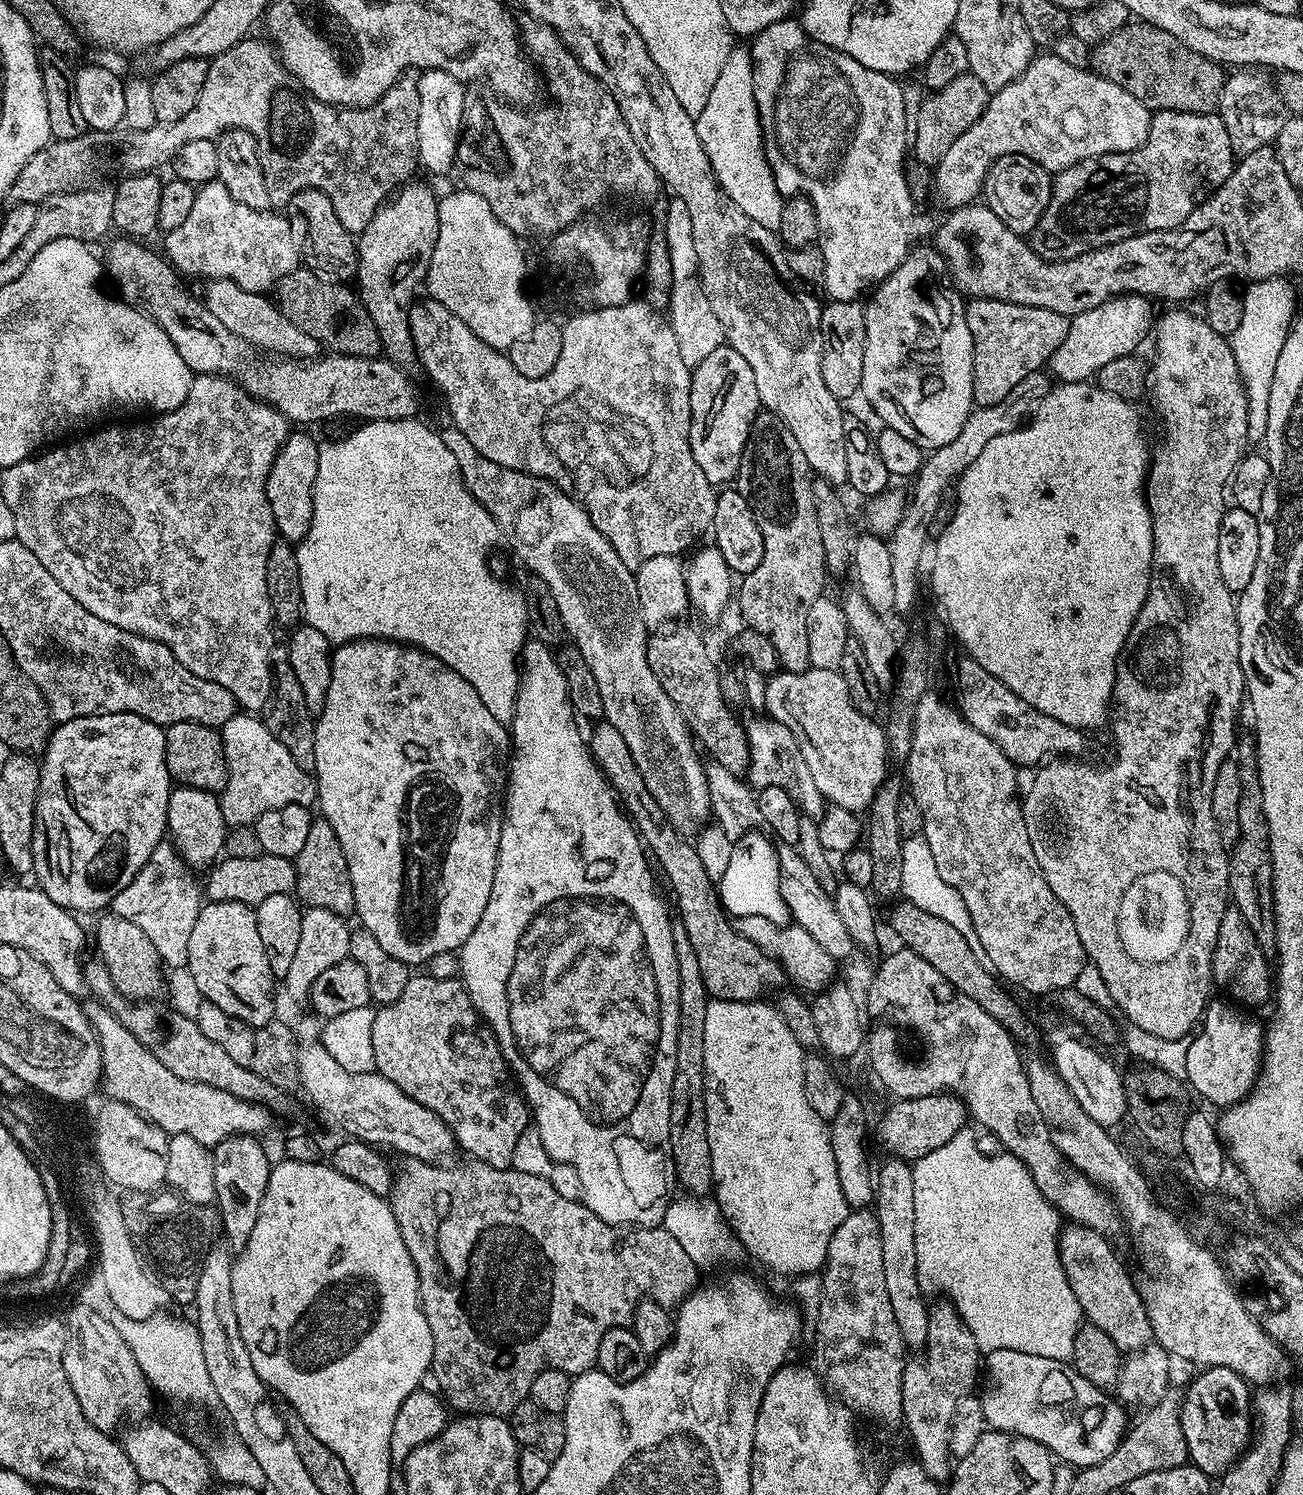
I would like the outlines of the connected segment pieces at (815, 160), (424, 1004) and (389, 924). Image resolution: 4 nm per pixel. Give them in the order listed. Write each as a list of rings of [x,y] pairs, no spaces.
[[[796,18],[779,20],[774,26],[762,30],[751,41],[750,51],[754,98],[760,115],[760,129],[764,132],[764,153],[768,159],[770,170],[774,174],[776,189],[785,198],[806,194],[816,207],[819,230],[818,247],[826,262],[823,291],[828,291],[827,295],[833,300],[857,299],[861,295],[859,292],[867,293],[873,286],[879,285],[880,281],[887,280],[888,275],[908,257],[909,251],[913,247],[912,227],[916,224],[918,205],[911,198],[904,173],[906,163],[904,151],[907,148],[909,151],[910,148],[910,112],[908,116],[908,108],[904,105],[904,92],[888,73],[870,70],[866,66],[862,66],[862,62],[847,56],[845,52],[839,52],[836,48],[826,46],[821,40],[811,40],[804,33],[803,23]]]
[[[409,975],[406,990],[398,1002],[377,1007],[372,1020],[372,1045],[374,1046],[375,1071],[381,1074],[398,1090],[402,1090],[414,1102],[422,1102],[426,1110],[434,1110],[442,1122],[452,1131],[457,1145],[469,1152],[473,1161],[506,1168],[514,1158],[514,1145],[522,1130],[530,1127],[530,1109],[520,1091],[514,1073],[504,1061],[492,1029],[476,1012],[470,1002],[470,994],[459,979],[448,976]]]
[[[349,639],[348,643],[341,644],[333,651],[332,669],[330,670],[330,690],[326,690],[326,706],[320,716],[315,717],[316,733],[314,734],[314,779],[316,781],[316,798],[318,801],[319,815],[334,826],[334,834],[338,834],[338,842],[342,842],[342,850],[346,854],[346,866],[350,870],[350,882],[354,886],[354,902],[356,903],[355,915],[360,916],[359,923],[374,938],[378,938],[382,948],[388,954],[398,958],[400,962],[409,966],[424,964],[427,960],[432,960],[435,956],[440,956],[443,952],[455,953],[474,934],[474,926],[478,926],[478,918],[482,918],[482,910],[486,910],[486,902],[490,902],[490,890],[494,886],[494,870],[498,862],[498,846],[500,845],[500,831],[504,825],[504,806],[506,803],[506,789],[508,786],[508,769],[510,767],[510,732],[490,710],[486,710],[486,702],[478,698],[478,690],[466,682],[465,676],[450,670],[442,660],[434,658],[428,652],[423,652],[420,648],[413,648],[407,644],[397,644],[395,639],[391,640],[354,640]]]

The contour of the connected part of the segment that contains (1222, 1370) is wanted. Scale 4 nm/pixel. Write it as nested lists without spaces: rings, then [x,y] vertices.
[[[1214,1366],[1213,1368],[1205,1368],[1196,1372],[1197,1376],[1188,1384],[1188,1389],[1183,1389],[1182,1399],[1180,1401],[1180,1417],[1182,1418],[1182,1438],[1186,1438],[1186,1450],[1188,1451],[1188,1459],[1191,1464],[1198,1470],[1202,1470],[1210,1478],[1219,1478],[1248,1451],[1250,1441],[1254,1435],[1254,1396],[1250,1390],[1250,1384],[1234,1370],[1227,1369],[1226,1366]]]

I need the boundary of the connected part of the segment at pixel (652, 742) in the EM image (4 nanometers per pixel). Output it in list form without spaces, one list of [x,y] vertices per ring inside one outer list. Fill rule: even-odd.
[[[448,426],[439,435],[452,457],[458,458],[458,470],[462,474],[463,483],[468,487],[468,493],[476,501],[482,502],[485,513],[492,516],[499,526],[503,543],[508,543],[516,551],[517,558],[529,568],[527,571],[531,575],[542,578],[542,582],[550,586],[550,594],[554,594],[554,602],[558,602],[558,614],[562,614],[567,639],[582,652],[582,657],[590,666],[598,684],[604,707],[603,719],[615,726],[618,734],[622,734],[650,794],[654,794],[658,806],[662,806],[666,818],[679,832],[699,833],[712,816],[706,764],[705,761],[700,761],[701,753],[683,714],[666,694],[666,690],[662,690],[662,682],[648,661],[650,629],[644,623],[640,606],[636,602],[633,569],[627,568],[622,558],[618,558],[618,550],[614,550],[614,546],[610,546],[608,539],[596,529],[579,499],[571,495],[568,497],[559,483],[545,480],[542,476],[515,472],[506,466],[498,466],[498,462],[490,462],[490,458],[482,458],[466,434],[459,432],[455,426]]]

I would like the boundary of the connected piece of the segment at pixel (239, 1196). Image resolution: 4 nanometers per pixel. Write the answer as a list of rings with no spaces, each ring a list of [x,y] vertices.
[[[231,1136],[216,1145],[214,1158],[214,1186],[216,1187],[215,1207],[220,1207],[224,1222],[223,1239],[233,1249],[239,1250],[250,1242],[254,1222],[258,1222],[258,1210],[262,1210],[262,1198],[266,1194],[266,1182],[270,1182],[273,1161],[268,1152],[254,1136]]]

